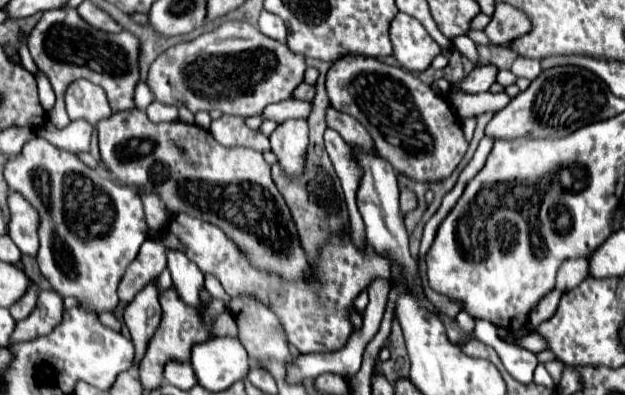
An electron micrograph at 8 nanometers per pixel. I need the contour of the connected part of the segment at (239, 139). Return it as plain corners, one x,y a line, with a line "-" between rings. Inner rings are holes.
222,116
218,120
212,120
208,132
214,136
220,144
232,144
232,146
244,146
258,152
270,150
270,142
262,132
250,130
240,116

